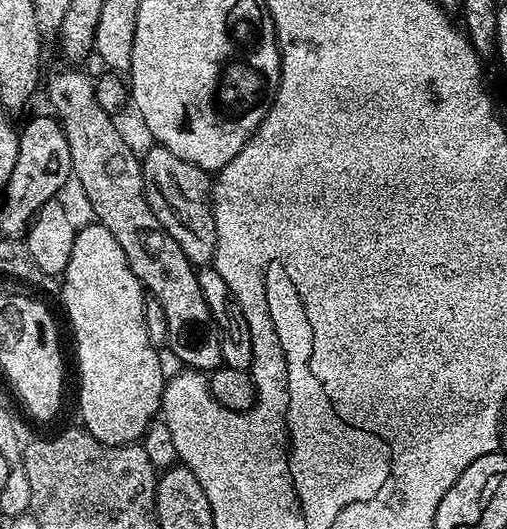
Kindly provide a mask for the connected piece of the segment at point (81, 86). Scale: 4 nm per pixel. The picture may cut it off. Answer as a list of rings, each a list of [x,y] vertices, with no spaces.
[[[68,65],[65,71],[56,71],[52,76],[47,76],[48,103],[53,107],[54,117],[62,125],[62,133],[66,137],[66,145],[70,145],[70,161],[72,173],[86,189],[86,197],[92,206],[92,215],[95,222],[100,223],[110,233],[114,233],[114,241],[122,245],[122,253],[126,253],[126,261],[134,273],[134,277],[143,286],[151,298],[162,305],[162,313],[166,313],[166,329],[168,330],[167,350],[172,350],[176,359],[184,362],[185,368],[193,371],[211,373],[221,366],[220,361],[220,332],[212,322],[210,305],[206,305],[206,297],[202,297],[202,289],[198,289],[197,268],[178,249],[178,241],[162,229],[158,217],[150,209],[144,192],[144,173],[141,160],[130,151],[129,146],[122,141],[117,130],[114,129],[112,116],[98,105],[96,84],[93,76],[88,76],[84,71],[75,71],[75,66]]]

